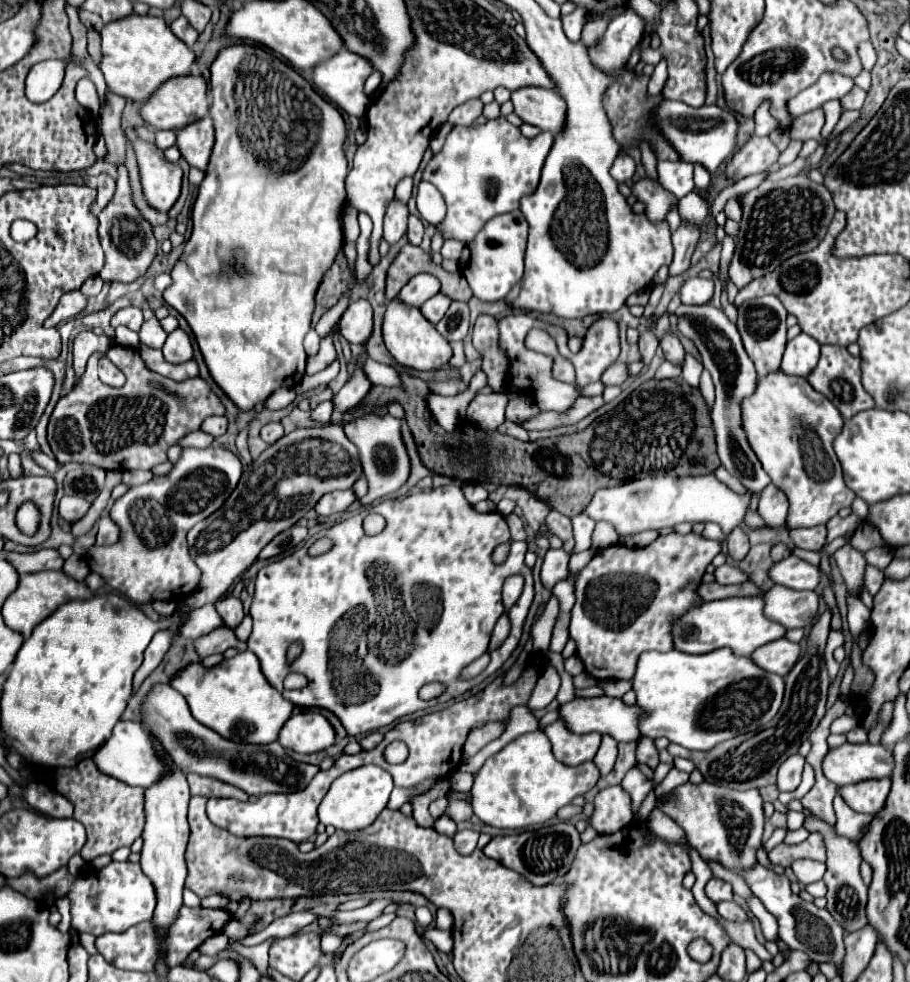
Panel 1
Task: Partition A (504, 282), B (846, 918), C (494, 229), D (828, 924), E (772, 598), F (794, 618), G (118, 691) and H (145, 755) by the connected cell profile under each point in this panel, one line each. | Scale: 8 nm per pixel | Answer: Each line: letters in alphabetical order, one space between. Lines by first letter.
A C
B
D
E F
G
H

